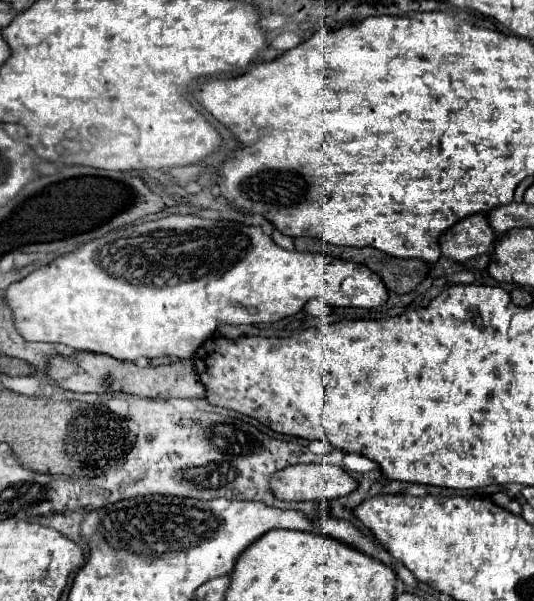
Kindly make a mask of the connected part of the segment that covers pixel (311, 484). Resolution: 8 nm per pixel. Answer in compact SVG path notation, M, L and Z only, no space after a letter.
M310 463L280 469L270 477L270 489L280 501L318 501L352 493L356 481L340 467Z

